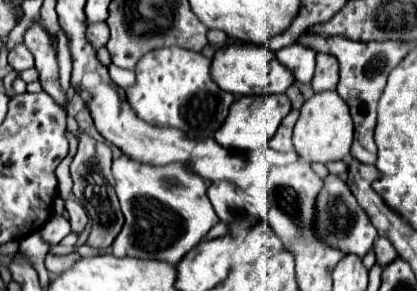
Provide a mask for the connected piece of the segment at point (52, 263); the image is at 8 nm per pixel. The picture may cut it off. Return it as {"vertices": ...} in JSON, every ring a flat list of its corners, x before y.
{"vertices":[[48,254,46,256,46,268,48,268,48,272,54,272,54,274,60,274,60,272,64,272,64,270,68,270,74,262,78,262,82,256,80,254,66,254,66,256,52,256,52,254]]}

